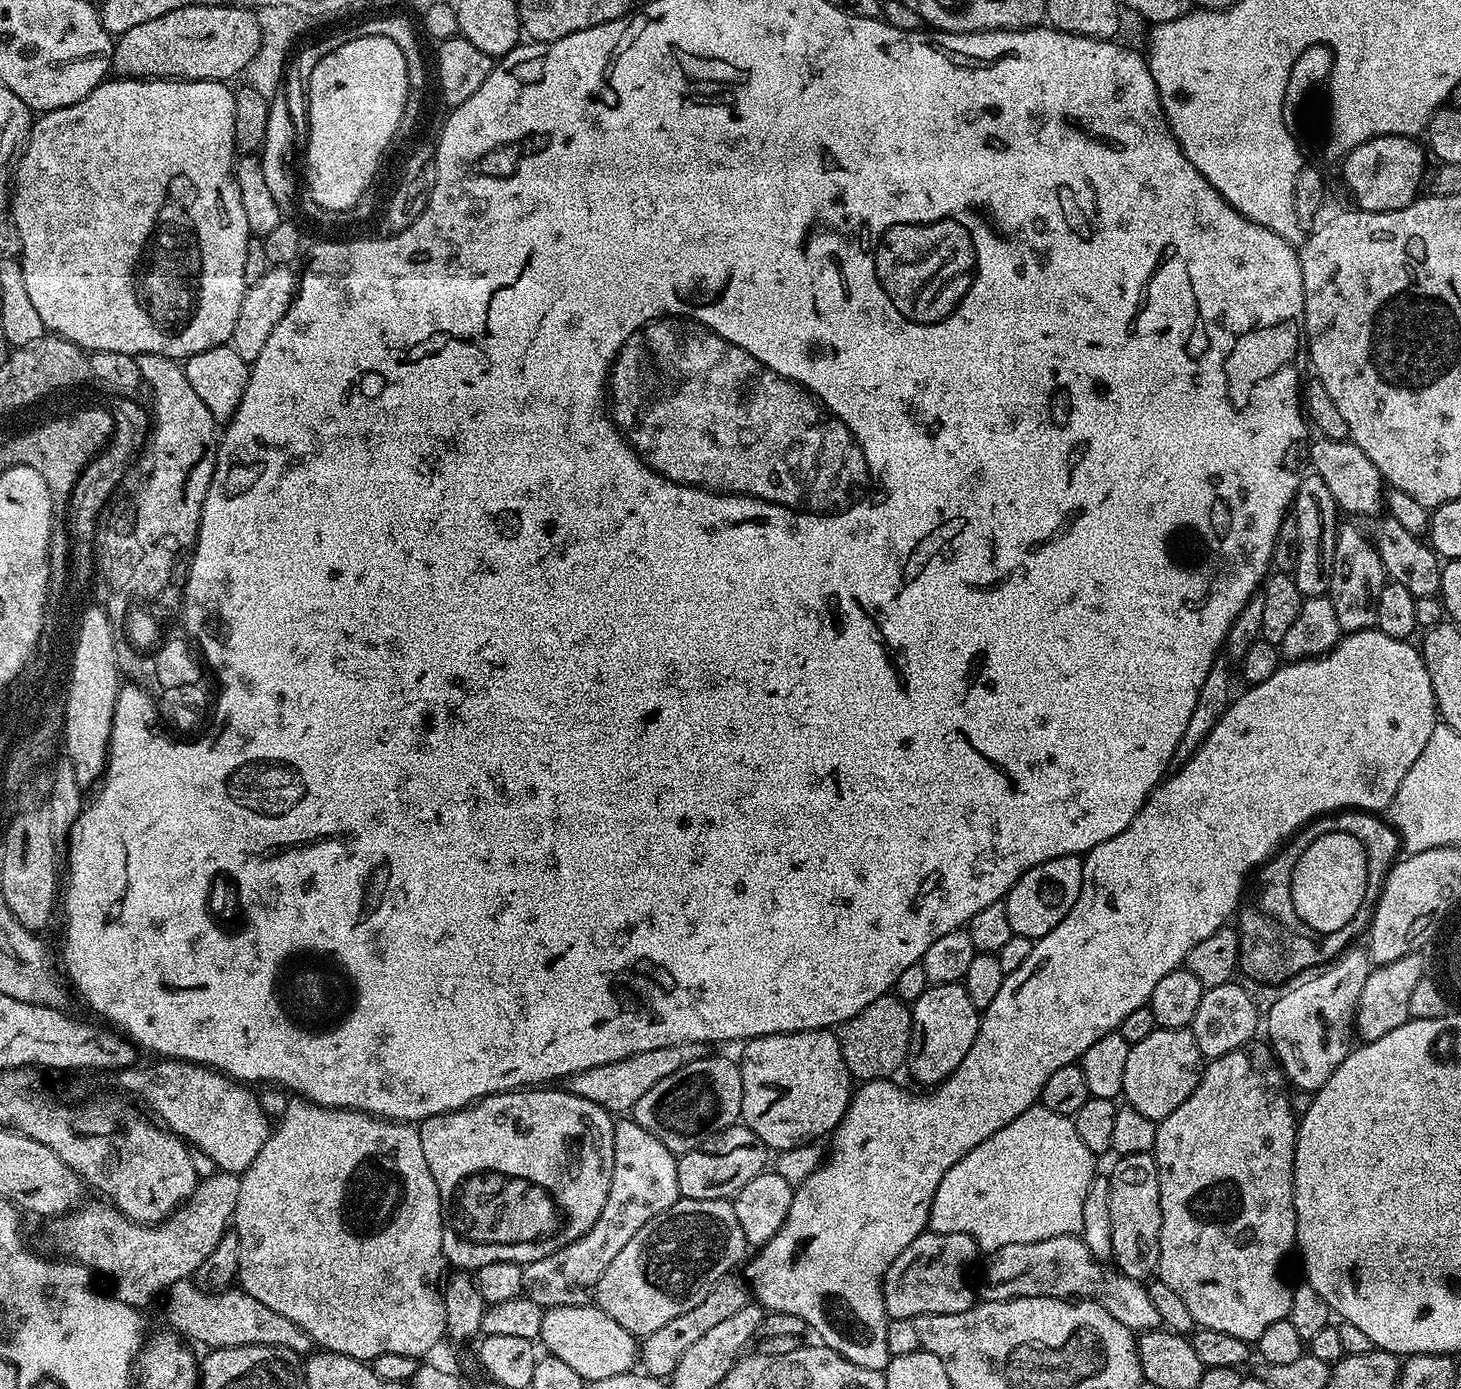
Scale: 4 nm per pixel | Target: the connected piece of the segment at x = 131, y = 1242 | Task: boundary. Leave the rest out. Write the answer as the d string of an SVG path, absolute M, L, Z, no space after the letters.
M217 1171L206 1180L201 1179L191 1198L161 1224L134 1223L128 1216L122 1215L115 1205L106 1202L85 1203L57 1217L51 1223L50 1234L63 1257L86 1265L95 1273L110 1276L115 1281L117 1299L132 1307L144 1308L173 1284L195 1275L209 1258L235 1217L240 1190L240 1176L237 1173Z

